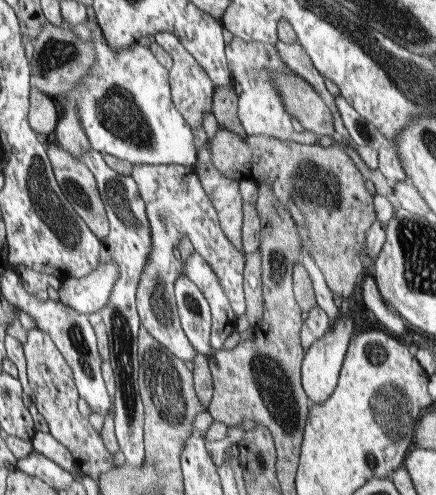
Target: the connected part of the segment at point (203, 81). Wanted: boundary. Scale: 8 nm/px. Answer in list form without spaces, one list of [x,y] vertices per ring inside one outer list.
[[[162,31],[152,39],[164,47],[164,50],[172,57],[173,66],[169,70],[169,82],[170,86],[172,86],[174,106],[181,111],[186,118],[186,122],[192,128],[203,128],[203,113],[205,111],[212,112],[214,88],[216,88],[213,85],[213,79],[209,77],[205,67],[193,57],[193,54],[186,50],[185,45],[177,35]]]

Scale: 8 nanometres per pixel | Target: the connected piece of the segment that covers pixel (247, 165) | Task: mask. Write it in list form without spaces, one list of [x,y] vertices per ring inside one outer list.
[[[221,126],[207,144],[214,168],[224,176],[238,181],[252,180],[258,185],[268,182],[274,196],[286,206],[294,198],[294,206],[305,215],[302,222],[294,225],[302,240],[301,250],[308,250],[330,290],[349,298],[364,271],[360,250],[365,246],[368,228],[377,217],[374,196],[364,191],[364,176],[348,154],[335,144],[326,150],[320,144],[278,140],[267,135],[243,138]]]

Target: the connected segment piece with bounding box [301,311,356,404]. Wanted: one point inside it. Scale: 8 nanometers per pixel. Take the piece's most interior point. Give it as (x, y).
(322, 362)

